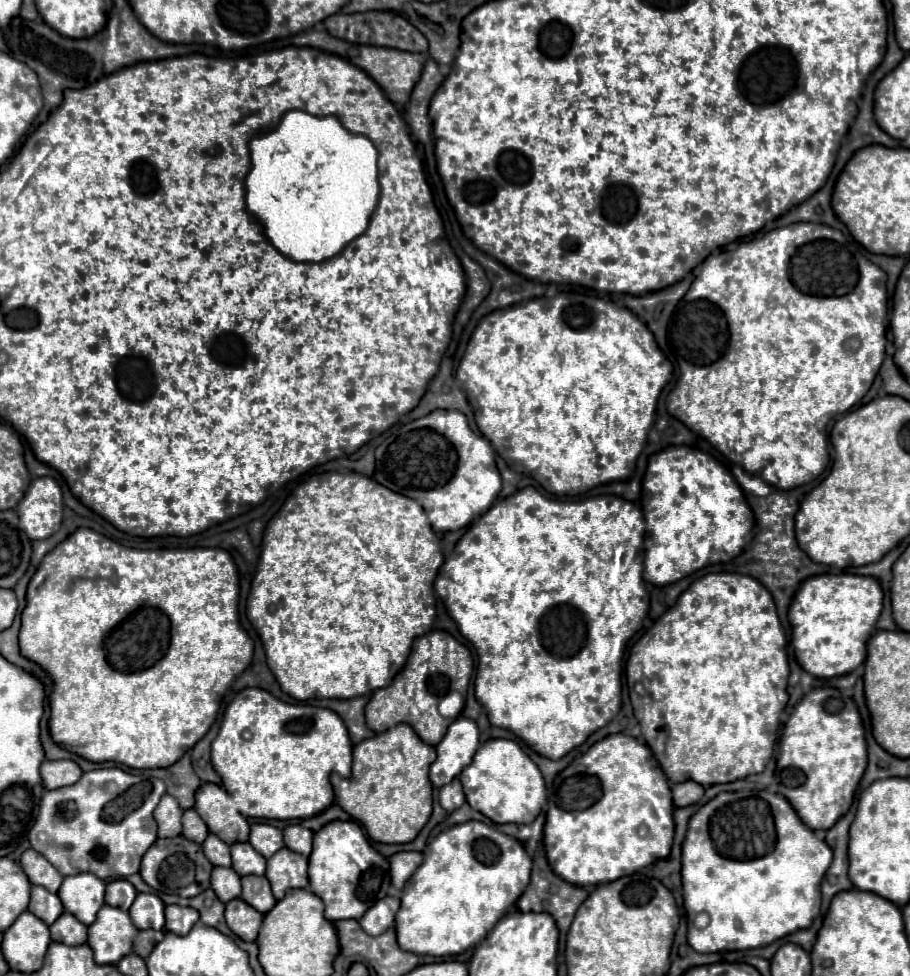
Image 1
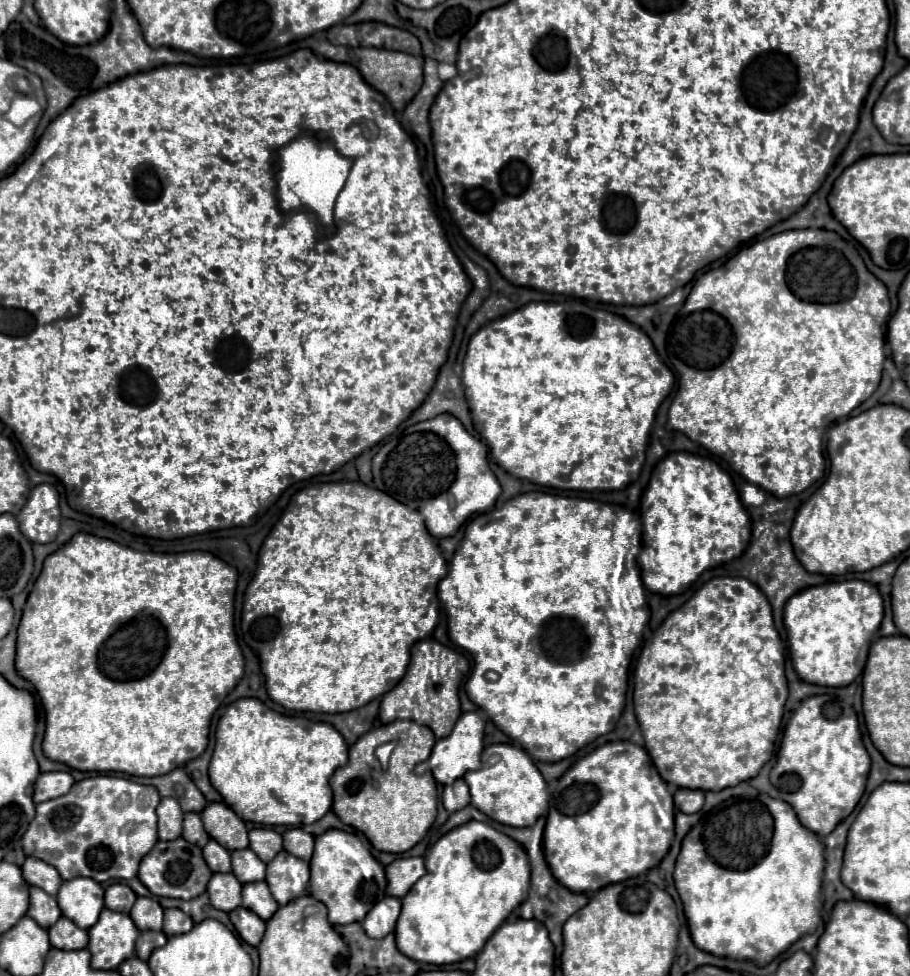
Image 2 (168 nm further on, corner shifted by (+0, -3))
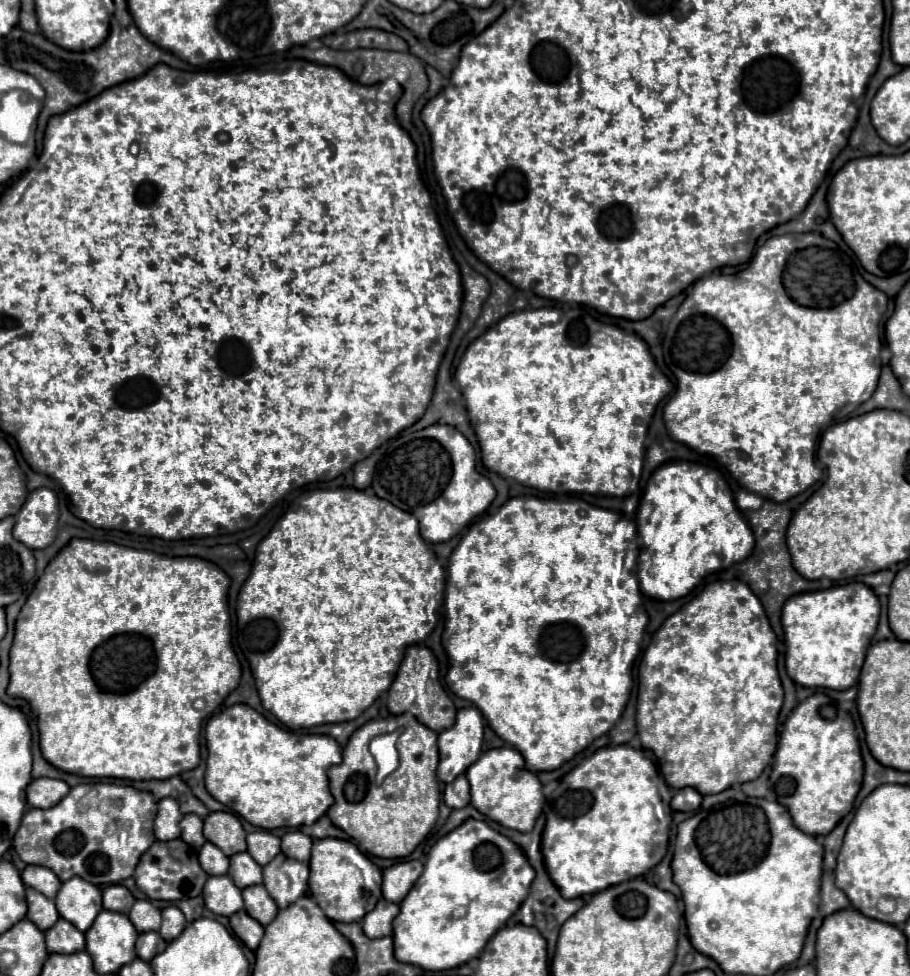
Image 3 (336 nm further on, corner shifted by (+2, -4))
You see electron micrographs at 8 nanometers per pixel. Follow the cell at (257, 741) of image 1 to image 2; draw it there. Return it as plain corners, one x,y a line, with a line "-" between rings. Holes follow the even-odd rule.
237,699
217,723
209,779
243,821
297,827
319,821
331,809
329,777
345,763
347,743
335,727
281,715
259,699

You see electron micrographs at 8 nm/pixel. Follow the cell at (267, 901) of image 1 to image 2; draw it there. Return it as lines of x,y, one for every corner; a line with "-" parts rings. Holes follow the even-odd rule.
265,881
247,883
243,885
243,907
257,913
261,919
271,919
271,915
277,911
277,901
271,897
269,887

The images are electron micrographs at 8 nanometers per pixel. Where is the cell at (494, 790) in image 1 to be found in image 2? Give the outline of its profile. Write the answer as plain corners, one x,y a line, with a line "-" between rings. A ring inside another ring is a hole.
491,745
481,755
481,767
463,777
471,789
471,805
497,823
511,827
531,827
541,815
547,815
547,783
533,759
517,745

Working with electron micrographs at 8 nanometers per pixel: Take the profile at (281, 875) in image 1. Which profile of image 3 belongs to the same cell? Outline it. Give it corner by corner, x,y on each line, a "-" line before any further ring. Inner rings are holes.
277,854
267,866
263,866
263,886
279,908
293,904
308,890
309,865
285,854

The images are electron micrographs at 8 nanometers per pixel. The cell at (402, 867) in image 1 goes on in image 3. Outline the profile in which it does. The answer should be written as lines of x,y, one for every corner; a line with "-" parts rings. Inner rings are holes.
405,860
389,866
383,872
383,886
381,886
383,898
399,904
405,898
405,894
411,890
413,882
421,876
421,872
423,864
419,860

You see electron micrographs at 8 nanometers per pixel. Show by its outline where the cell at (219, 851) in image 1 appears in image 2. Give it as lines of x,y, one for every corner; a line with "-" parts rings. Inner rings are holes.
209,839
209,843
203,847
203,857
205,857
205,861
213,873
231,871
231,855
215,839

